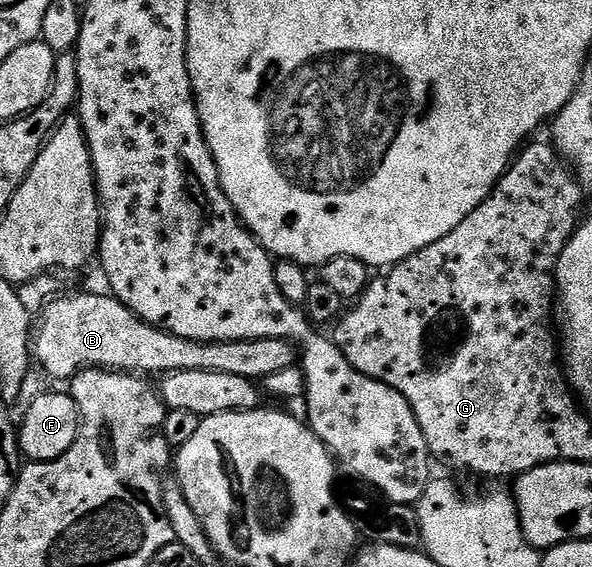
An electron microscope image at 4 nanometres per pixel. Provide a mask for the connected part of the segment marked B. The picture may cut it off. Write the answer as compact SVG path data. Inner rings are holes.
M109 293L103 295L70 295L67 299L55 298L47 302L40 312L40 318L32 331L32 359L39 363L51 380L69 381L88 367L100 367L112 371L137 373L143 377L161 377L172 371L207 371L208 373L229 373L236 377L248 377L255 381L265 381L272 373L295 366L300 359L300 351L288 339L260 337L240 341L220 341L219 343L197 343L184 337L176 337L170 331L161 331L138 319L131 311Z

